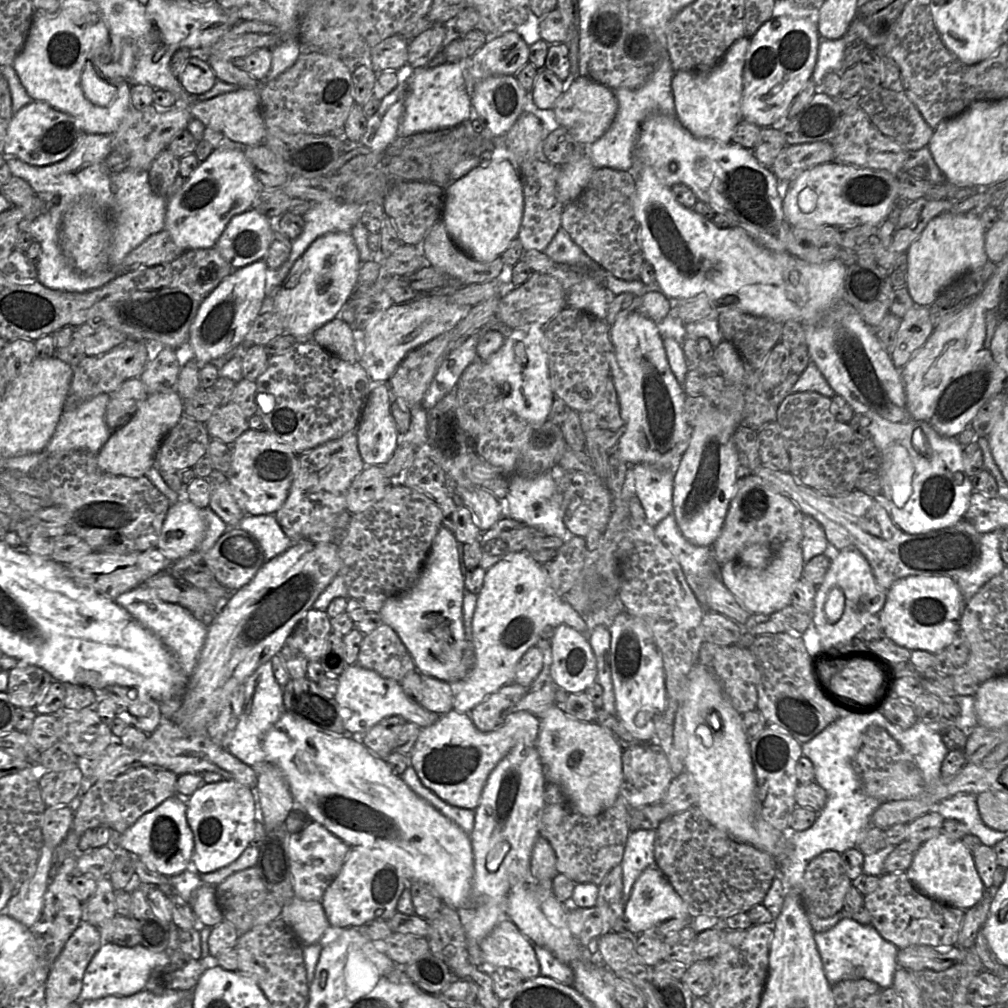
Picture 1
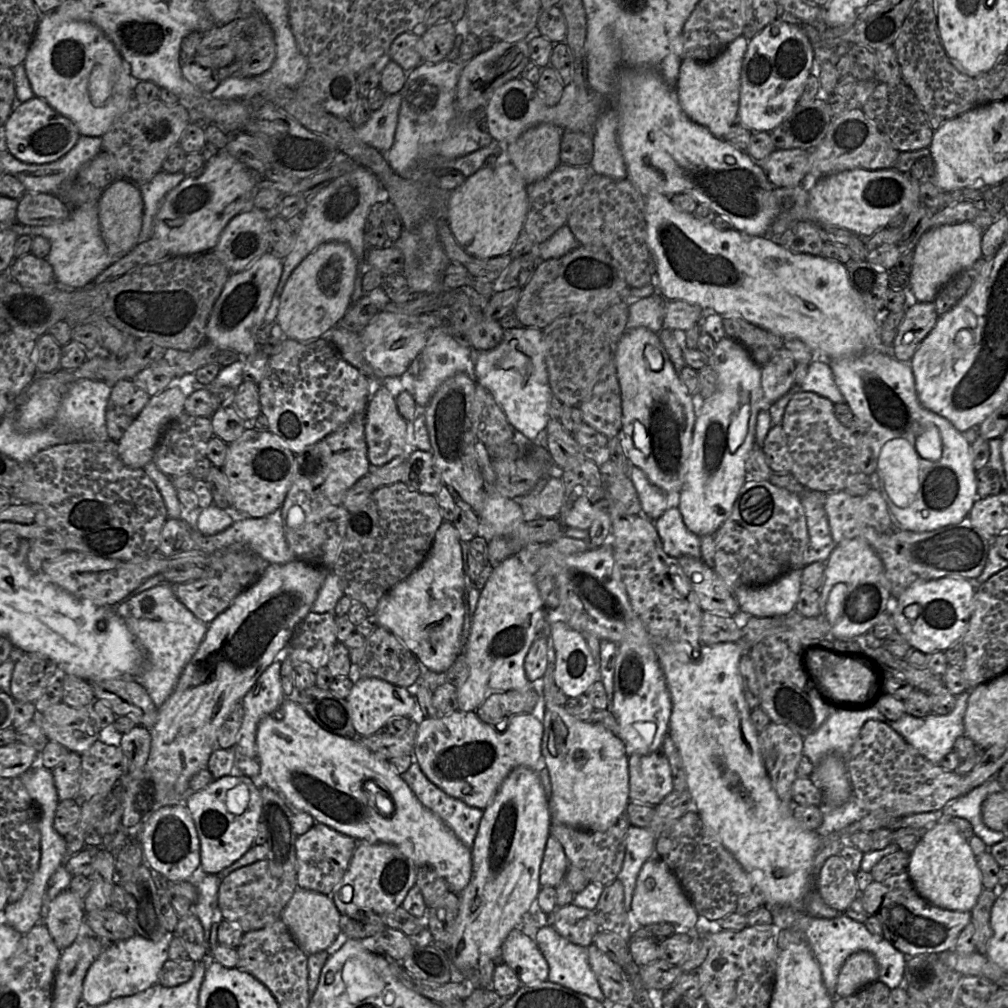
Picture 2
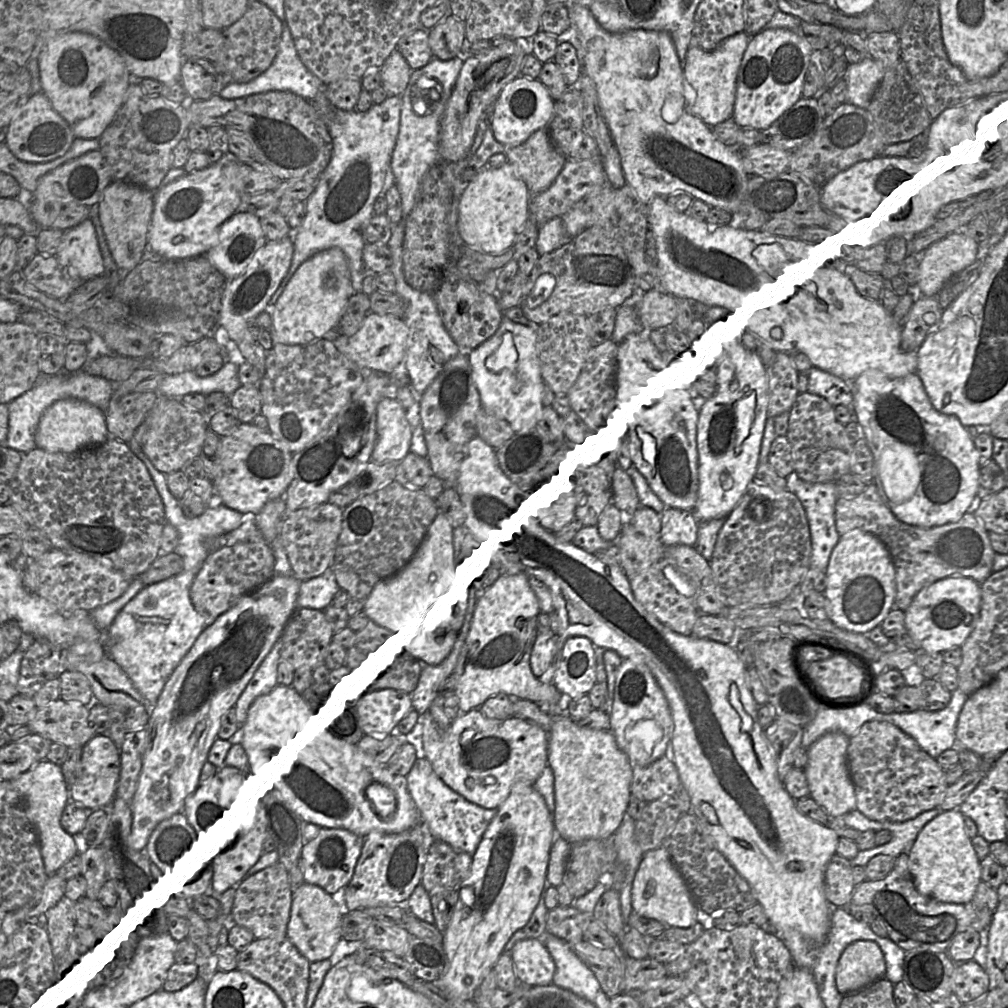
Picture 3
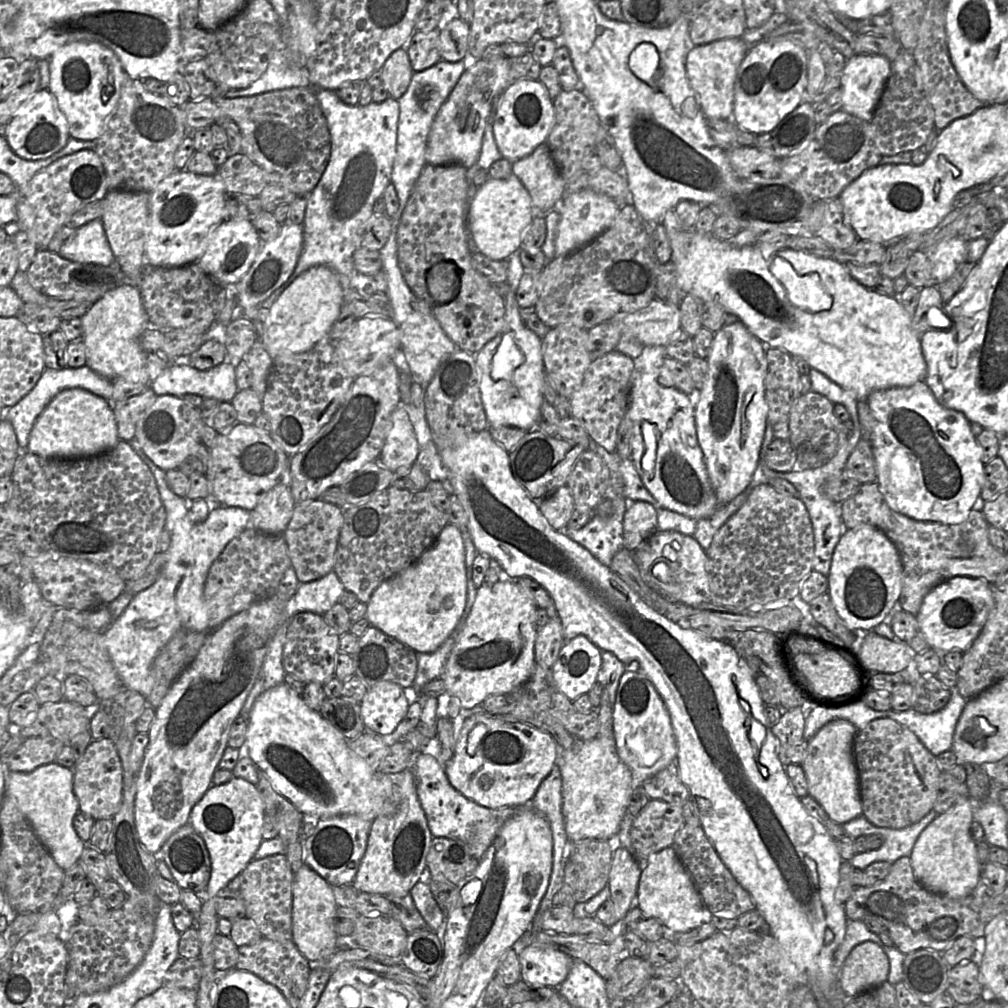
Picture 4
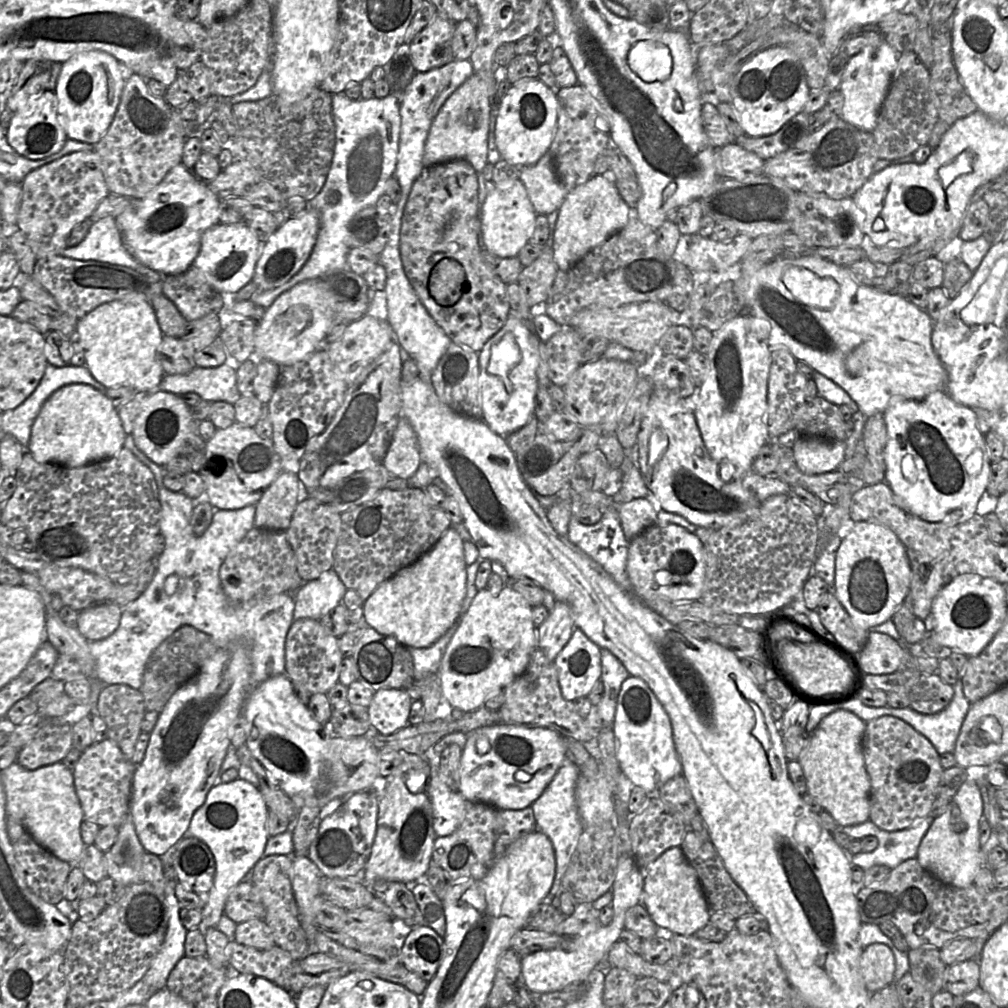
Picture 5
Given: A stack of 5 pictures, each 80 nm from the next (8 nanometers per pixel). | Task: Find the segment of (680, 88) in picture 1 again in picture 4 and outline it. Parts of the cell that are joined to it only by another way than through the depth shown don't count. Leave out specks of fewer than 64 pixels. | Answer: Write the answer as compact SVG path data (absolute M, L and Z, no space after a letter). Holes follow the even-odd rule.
M741 37L725 38L708 44L695 45L688 53L686 72L692 89L700 97L700 108L709 119L731 120L734 84L738 69L750 45Z

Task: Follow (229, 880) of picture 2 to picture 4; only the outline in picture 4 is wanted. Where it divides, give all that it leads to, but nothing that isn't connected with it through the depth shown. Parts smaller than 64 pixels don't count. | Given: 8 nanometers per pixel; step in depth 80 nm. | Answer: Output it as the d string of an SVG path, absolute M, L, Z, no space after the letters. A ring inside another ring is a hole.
M275 854L252 860L242 874L239 892L245 903L245 917L252 920L263 937L278 942L293 942L292 900L293 876L286 854Z

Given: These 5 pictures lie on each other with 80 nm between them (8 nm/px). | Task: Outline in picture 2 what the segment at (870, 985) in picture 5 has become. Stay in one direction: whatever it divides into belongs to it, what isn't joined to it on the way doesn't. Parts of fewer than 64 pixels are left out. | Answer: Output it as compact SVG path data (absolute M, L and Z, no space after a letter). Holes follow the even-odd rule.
M866 951L851 954L841 967L836 994L850 996L878 980L879 969L874 956Z

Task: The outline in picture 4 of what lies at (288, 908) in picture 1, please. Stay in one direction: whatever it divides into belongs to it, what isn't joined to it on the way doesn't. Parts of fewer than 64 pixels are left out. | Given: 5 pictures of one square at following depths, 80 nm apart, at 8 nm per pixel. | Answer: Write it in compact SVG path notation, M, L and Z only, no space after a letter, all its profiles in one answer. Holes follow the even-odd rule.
M303 864L293 876L292 934L293 943L309 961L330 957L337 949L338 935L334 928L337 903L335 889L312 868Z

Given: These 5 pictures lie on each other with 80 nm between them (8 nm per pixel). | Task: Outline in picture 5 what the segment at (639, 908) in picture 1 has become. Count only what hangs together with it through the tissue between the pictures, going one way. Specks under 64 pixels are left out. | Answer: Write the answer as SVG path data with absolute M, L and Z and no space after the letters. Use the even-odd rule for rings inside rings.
M680 846L671 847L661 854L644 870L644 884L641 903L648 914L660 929L665 929L669 934L692 936L709 923L710 908L704 896L701 884L695 869L686 859Z

